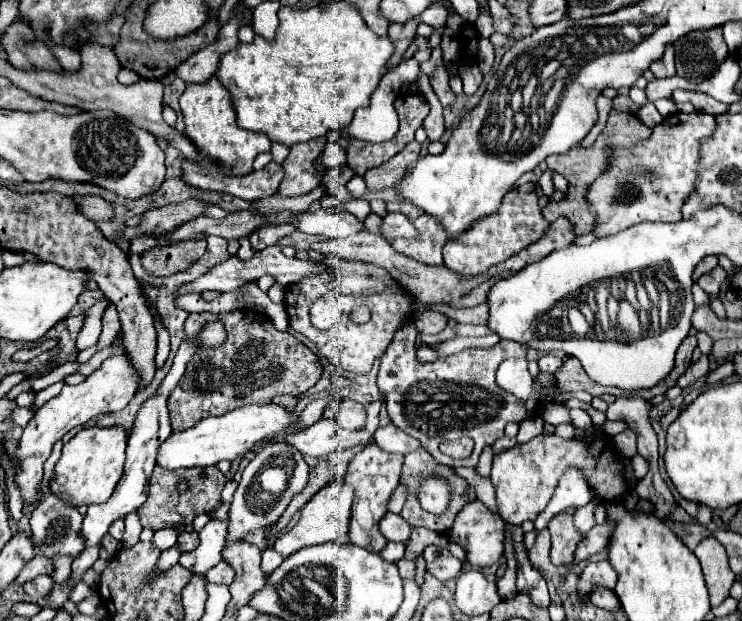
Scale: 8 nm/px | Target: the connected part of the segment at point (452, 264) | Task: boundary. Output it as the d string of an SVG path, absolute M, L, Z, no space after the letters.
M512 188L504 196L502 206L494 212L494 216L484 216L484 220L476 220L476 224L472 224L472 228L468 228L468 232L464 232L460 240L448 240L444 244L444 266L464 278L482 274L490 266L504 262L516 252L534 244L542 234L548 232L548 228L550 224L544 220L540 212L536 192L522 194L516 188Z

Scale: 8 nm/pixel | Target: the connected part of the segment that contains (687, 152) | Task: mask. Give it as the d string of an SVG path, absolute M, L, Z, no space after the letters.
M676 112L664 118L664 122L652 130L652 136L648 140L636 142L632 148L612 148L610 144L606 148L610 166L600 178L594 180L594 184L586 192L586 202L596 214L592 234L596 238L604 238L646 220L682 220L680 208L696 182L700 140L704 136L710 136L714 126L716 120L710 114Z

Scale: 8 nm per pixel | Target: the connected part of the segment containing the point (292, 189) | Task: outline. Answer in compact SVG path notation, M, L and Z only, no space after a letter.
M316 138L290 148L284 160L284 178L280 182L278 194L282 196L302 196L308 194L322 182L322 172L316 170L316 160L326 146L326 138Z

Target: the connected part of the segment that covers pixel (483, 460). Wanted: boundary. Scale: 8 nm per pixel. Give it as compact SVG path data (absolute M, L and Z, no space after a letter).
M488 446L488 448L484 448L484 452L480 454L480 462L478 462L478 472L482 474L482 476L490 476L490 466L492 466L492 456L494 456L494 452L492 452L492 446Z

